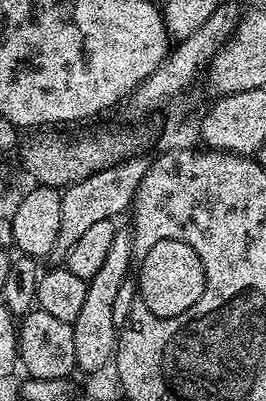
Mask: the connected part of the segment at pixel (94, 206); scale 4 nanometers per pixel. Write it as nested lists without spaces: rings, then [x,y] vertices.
[[[136,156],[117,164],[113,168],[105,168],[77,184],[66,187],[62,191],[61,200],[61,229],[57,232],[57,244],[53,244],[49,258],[52,263],[63,264],[67,261],[69,248],[77,244],[77,239],[83,235],[91,225],[100,220],[118,219],[118,214],[128,213],[129,207],[134,203],[135,193],[145,176],[148,159]]]

